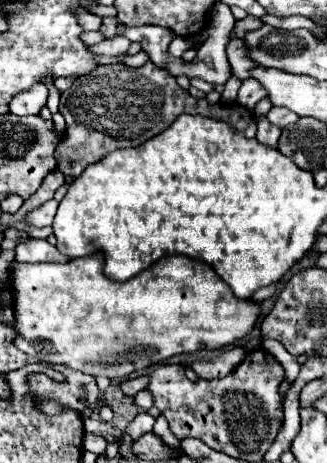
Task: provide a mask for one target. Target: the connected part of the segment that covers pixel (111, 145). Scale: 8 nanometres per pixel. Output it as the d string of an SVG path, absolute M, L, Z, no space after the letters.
M145 62L141 68L127 68L123 64L99 66L97 72L79 76L75 84L61 94L59 112L67 122L67 130L65 140L55 152L57 168L67 178L77 178L87 166L103 160L109 152L135 148L151 136L157 136L181 114L203 114L229 120L223 110L225 106L193 98L169 72L153 62Z

